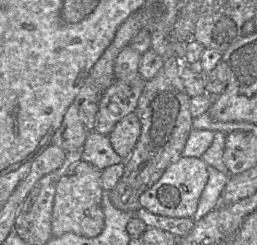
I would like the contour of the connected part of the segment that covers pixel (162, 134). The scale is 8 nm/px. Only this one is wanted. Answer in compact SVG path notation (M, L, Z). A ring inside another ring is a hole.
M176 55L164 59L160 71L145 82L135 110L141 123L141 133L126 162L125 171L111 190L113 205L122 211L136 212L141 206L140 195L156 183L164 171L181 156L192 130L190 99L181 78L181 61Z

